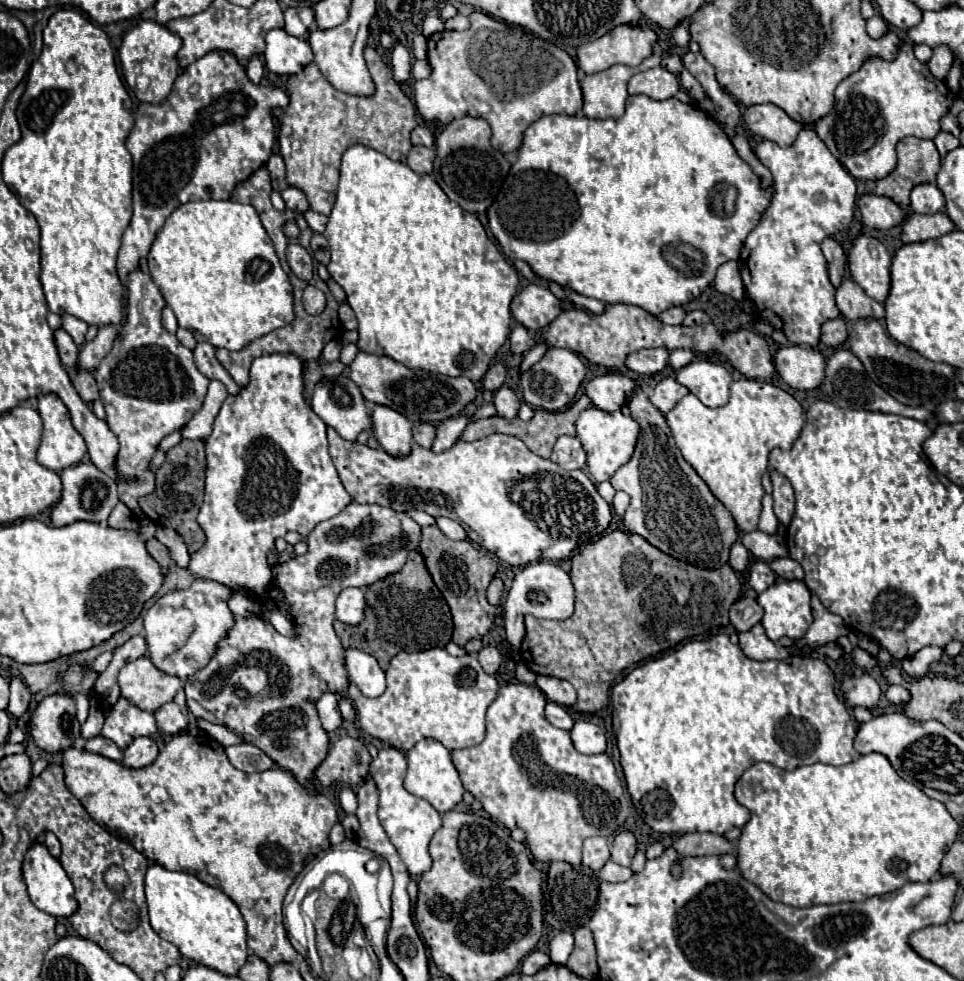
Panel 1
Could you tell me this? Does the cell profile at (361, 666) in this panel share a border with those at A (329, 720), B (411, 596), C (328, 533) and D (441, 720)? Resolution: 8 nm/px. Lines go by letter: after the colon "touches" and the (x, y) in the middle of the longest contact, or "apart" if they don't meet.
A: apart
B: touches (370, 655)
C: touches (344, 664)
D: touches (366, 695)

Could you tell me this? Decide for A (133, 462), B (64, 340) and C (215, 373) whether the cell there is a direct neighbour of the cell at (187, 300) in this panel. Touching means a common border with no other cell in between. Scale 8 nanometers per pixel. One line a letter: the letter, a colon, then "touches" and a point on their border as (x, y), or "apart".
A: touches (156, 286)
B: apart
C: touches (208, 343)

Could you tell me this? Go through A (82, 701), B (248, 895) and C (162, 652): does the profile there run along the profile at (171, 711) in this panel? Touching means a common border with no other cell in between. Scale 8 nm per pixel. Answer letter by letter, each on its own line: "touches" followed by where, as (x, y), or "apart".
A: apart
B: touches (177, 733)
C: apart

